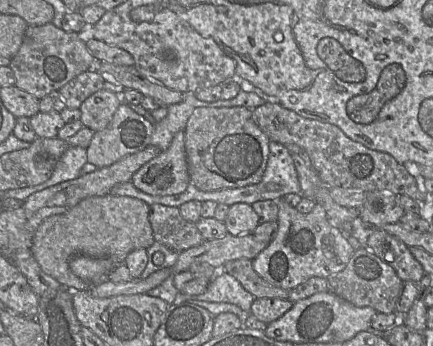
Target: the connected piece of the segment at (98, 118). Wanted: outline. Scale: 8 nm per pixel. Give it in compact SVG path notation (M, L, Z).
M100 90L89 96L80 106L80 121L93 132L109 126L117 108L123 103L118 93Z

